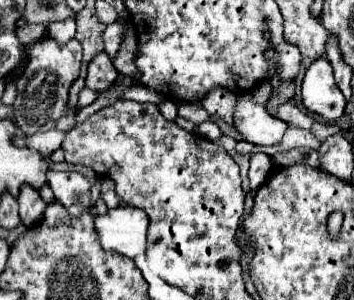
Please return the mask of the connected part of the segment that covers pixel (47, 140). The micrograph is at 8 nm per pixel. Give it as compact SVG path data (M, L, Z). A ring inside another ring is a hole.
M48 130L48 132L44 132L44 134L28 136L26 142L16 138L16 144L28 144L28 142L30 142L30 148L34 148L34 150L42 152L44 156L48 156L48 154L52 154L52 150L60 148L64 136L66 136L66 132L60 132L60 130Z

